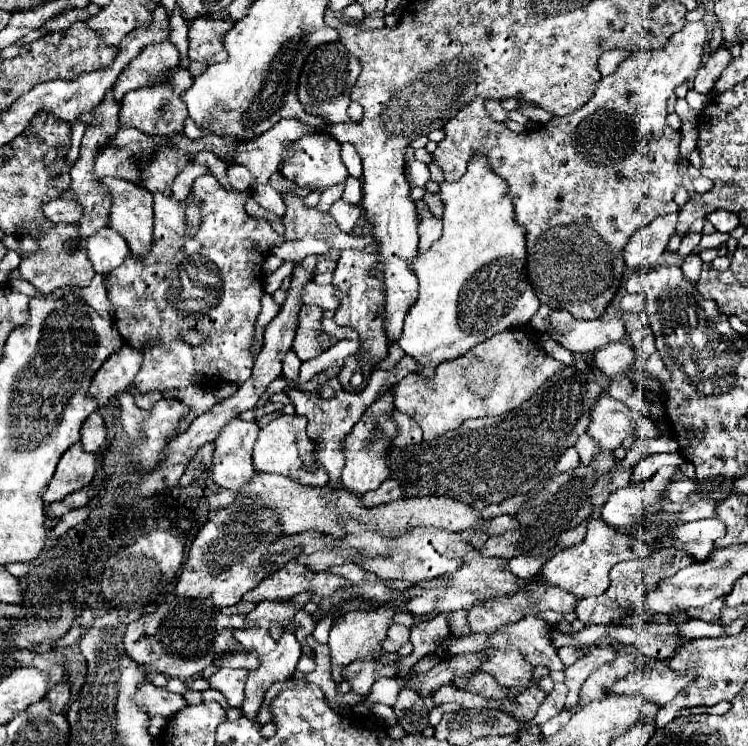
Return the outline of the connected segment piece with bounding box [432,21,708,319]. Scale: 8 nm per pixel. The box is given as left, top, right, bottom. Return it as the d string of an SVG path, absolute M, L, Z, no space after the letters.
M704 21L686 23L686 27L674 33L660 49L636 51L620 63L614 75L602 77L594 97L586 105L522 135L516 135L504 123L492 121L482 97L460 109L456 117L444 125L446 139L438 143L432 155L434 163L444 173L444 181L458 181L468 161L476 155L486 155L492 171L508 181L516 219L526 229L528 279L540 303L550 309L558 305L558 309L566 309L576 319L598 319L620 287L624 273L622 251L630 235L658 215L679 213L674 195L682 187L682 167L678 163L682 135L666 123L666 101L680 83L692 79L698 71L706 53L706 39L708 27Z

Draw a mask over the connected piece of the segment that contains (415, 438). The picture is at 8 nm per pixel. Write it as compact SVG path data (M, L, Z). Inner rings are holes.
M394 409L392 411L392 419L394 419L396 427L398 427L398 435L396 435L396 439L392 439L392 443L396 447L416 445L416 443L422 441L422 429L418 427L418 423L410 415Z

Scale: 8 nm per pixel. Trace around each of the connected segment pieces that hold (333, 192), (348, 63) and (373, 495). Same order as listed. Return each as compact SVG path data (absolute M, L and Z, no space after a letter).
M339 183L330 187L326 191L323 191L320 196L320 201L316 207L318 207L318 209L323 213L327 213L333 203L341 199L344 188L344 183Z
M336 41L336 43L326 43L320 45L308 55L300 75L300 85L298 85L298 99L308 115L322 117L326 123L350 123L348 115L348 101L350 101L350 91L360 75L360 63L356 57L352 57L346 47Z
M384 481L378 489L374 489L370 493L364 493L360 497L360 501L362 501L364 507L378 507L378 505L392 503L400 497L402 497L402 487L396 481Z

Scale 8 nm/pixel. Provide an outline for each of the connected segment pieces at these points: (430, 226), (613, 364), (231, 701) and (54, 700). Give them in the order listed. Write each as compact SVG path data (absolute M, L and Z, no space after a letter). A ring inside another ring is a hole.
M420 201L420 209L422 209L422 221L420 221L420 229L418 229L418 235L420 235L420 251L426 251L434 241L438 241L438 237L442 235L442 221L436 219L428 209L426 209L426 203Z
M610 343L604 349L592 353L594 355L594 363L598 369L602 369L602 373L608 379L616 379L616 377L634 377L632 369L628 371L628 367L634 361L634 349L624 345L624 343Z
M220 667L212 677L206 681L212 689L218 689L230 707L240 707L244 701L244 681L246 681L246 669L232 669L232 667Z
M62 681L60 685L54 685L48 693L48 701L50 701L50 707L52 707L54 713L62 713L68 705L68 699L70 699L68 681Z

